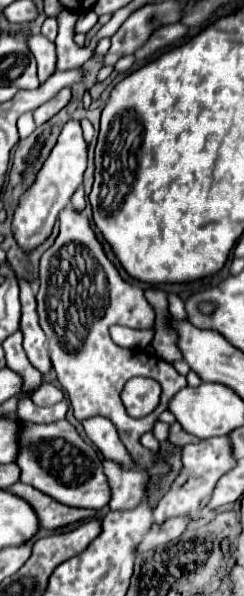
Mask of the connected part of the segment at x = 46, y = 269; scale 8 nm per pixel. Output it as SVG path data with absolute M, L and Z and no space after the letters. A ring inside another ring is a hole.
M72 206L64 208L64 210L60 212L60 234L58 234L56 242L42 254L42 260L58 262L58 264L52 264L52 262L39 263L40 286L36 295L37 312L40 314L40 326L42 326L42 330L44 330L44 334L46 334L46 346L48 346L48 350L50 350L52 370L56 372L56 378L58 378L60 386L62 386L62 388L66 390L66 394L68 394L70 406L72 406L72 410L74 410L74 418L76 418L78 422L84 422L86 418L92 418L92 416L104 416L104 418L108 418L108 420L116 426L122 444L130 450L130 454L132 454L136 460L140 460L140 462L138 462L140 468L136 468L134 472L124 472L123 468L120 468L120 466L112 462L112 460L105 459L102 462L103 471L108 479L108 486L110 486L110 502L108 502L108 506L110 506L112 510L134 508L134 506L140 502L140 498L142 498L144 480L146 480L146 470L150 468L150 462L148 462L148 460L150 460L150 452L148 452L148 448L140 446L138 438L140 438L144 432L150 432L150 430L154 428L154 422L158 420L158 416L168 408L168 400L170 400L178 390L182 390L182 388L186 386L186 378L184 378L182 374L178 374L178 372L174 370L172 364L164 362L164 360L158 358L158 356L146 354L146 352L142 352L142 350L126 350L126 348L120 348L120 346L116 346L116 344L112 342L112 338L110 338L110 334L108 334L108 328L110 328L110 326L120 324L120 326L128 326L128 328L152 328L152 322L155 321L155 312L153 307L148 304L142 286L133 280L131 282L124 280L124 278L120 276L118 268L106 258L104 248L102 248L102 244L98 242L94 230L90 228L90 223L89 220L86 220L86 216L82 216L80 212L72 210ZM70 244L84 248L86 254L92 256L100 266L98 266L92 258L82 260L82 256L80 256L80 258L66 260L66 264L62 266L62 272L60 272L60 268L58 268L58 264L60 264L60 260L62 260L62 258L60 258L60 252L62 252L66 246L70 246ZM134 376L154 378L154 380L162 386L160 404L158 404L158 406L154 408L154 412L148 414L148 416L136 418L136 424L134 424L134 418L126 414L126 408L124 408L124 404L122 404L122 400L120 400L120 394L122 394L124 384L126 384L130 378L134 378Z

